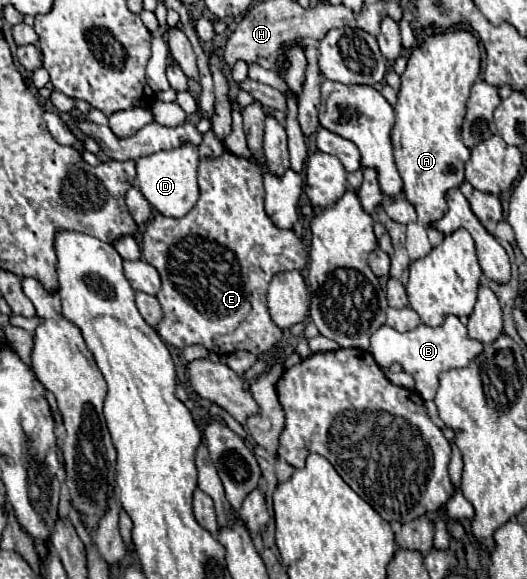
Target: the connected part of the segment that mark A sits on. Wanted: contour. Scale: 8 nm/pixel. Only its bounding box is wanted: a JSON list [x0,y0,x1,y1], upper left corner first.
[391,31,481,229]

